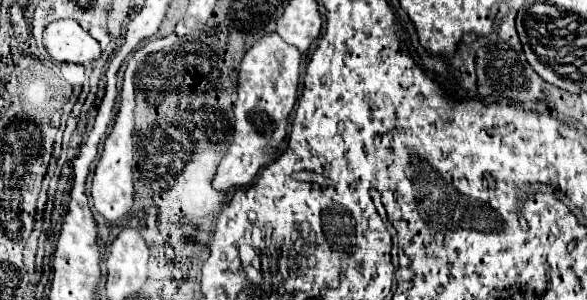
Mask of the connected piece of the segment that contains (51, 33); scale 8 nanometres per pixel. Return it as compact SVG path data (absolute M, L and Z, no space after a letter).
M73 19L53 21L43 33L43 45L59 63L89 65L101 57L99 43Z

